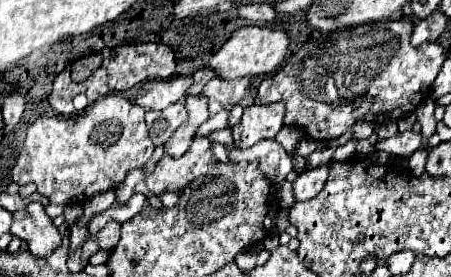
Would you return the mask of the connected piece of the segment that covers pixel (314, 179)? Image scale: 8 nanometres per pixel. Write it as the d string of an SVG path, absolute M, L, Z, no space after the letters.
M329 162L317 168L307 168L303 174L299 174L297 180L293 182L295 200L303 202L303 200L311 200L313 196L317 196L327 182L327 174L329 174Z

